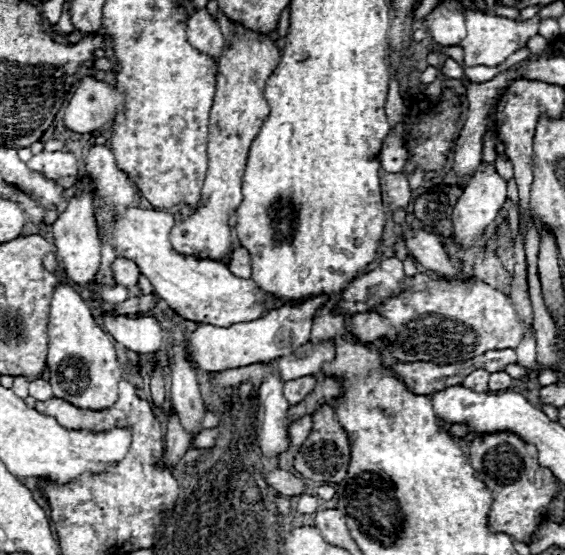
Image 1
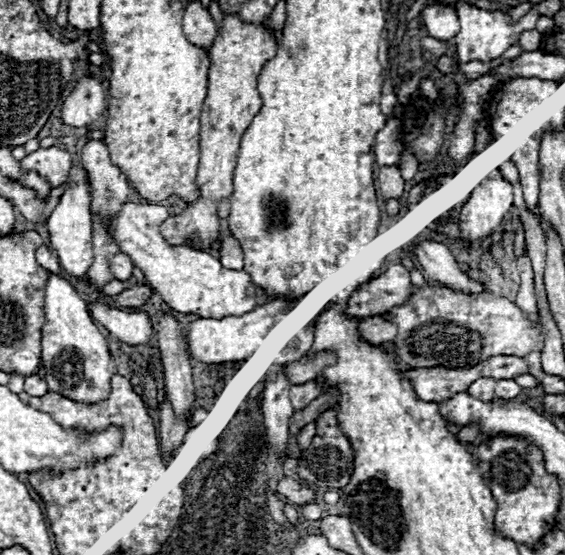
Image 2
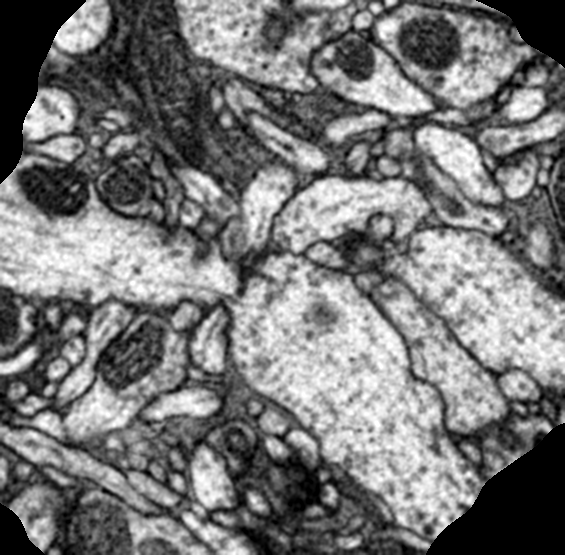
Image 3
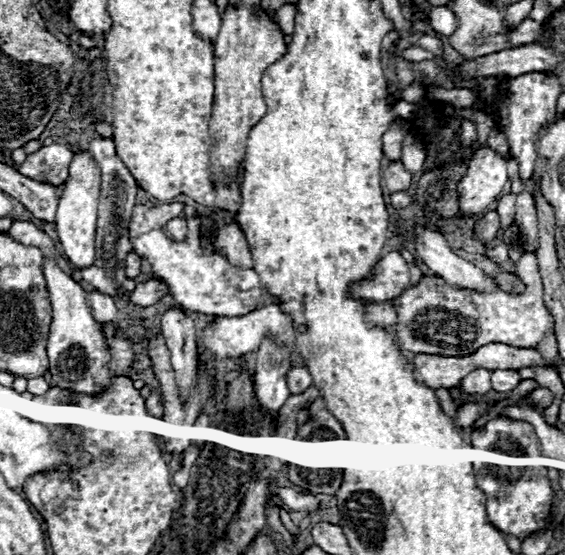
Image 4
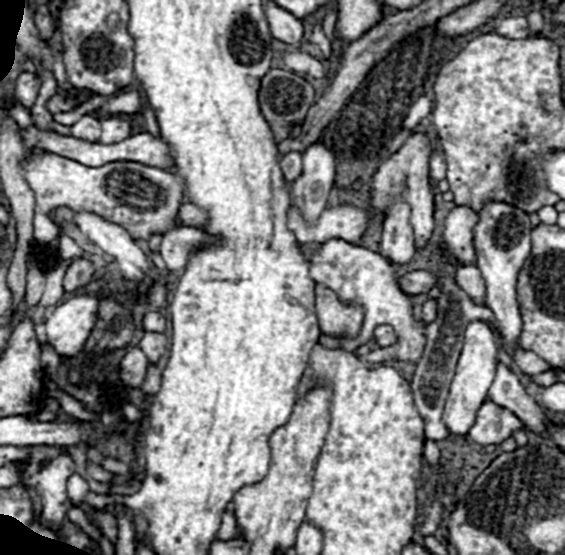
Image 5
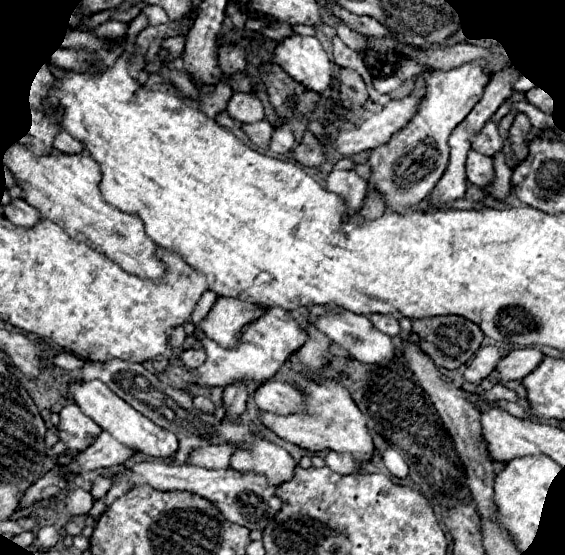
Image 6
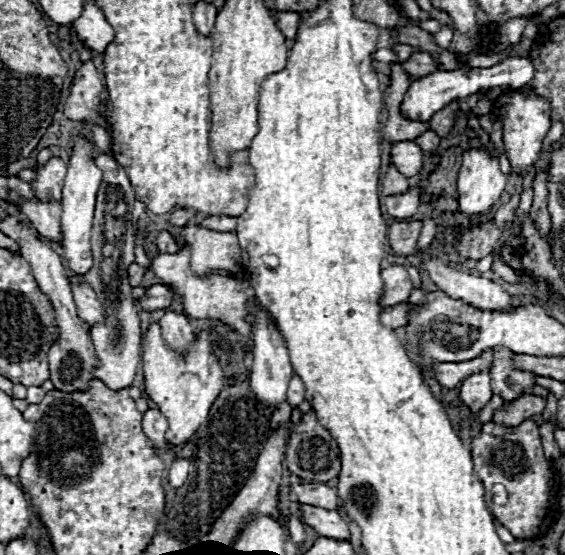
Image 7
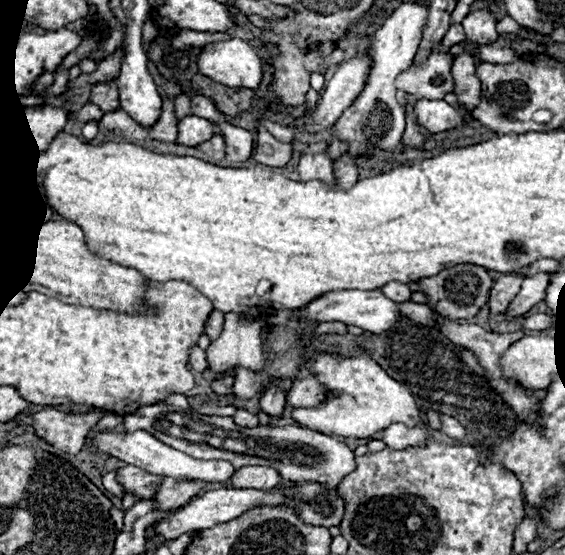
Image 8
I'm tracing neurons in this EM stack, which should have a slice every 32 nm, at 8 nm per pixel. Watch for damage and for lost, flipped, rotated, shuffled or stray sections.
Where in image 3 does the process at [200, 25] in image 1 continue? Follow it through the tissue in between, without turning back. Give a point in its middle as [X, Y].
[514, 384]

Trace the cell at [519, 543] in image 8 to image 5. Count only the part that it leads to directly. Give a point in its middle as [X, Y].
[516, 27]

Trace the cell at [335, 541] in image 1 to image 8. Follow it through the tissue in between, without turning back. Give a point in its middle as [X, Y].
[533, 289]

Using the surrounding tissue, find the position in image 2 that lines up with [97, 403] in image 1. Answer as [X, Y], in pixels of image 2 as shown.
[92, 398]

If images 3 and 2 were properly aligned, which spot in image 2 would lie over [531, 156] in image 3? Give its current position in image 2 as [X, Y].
[22, 170]

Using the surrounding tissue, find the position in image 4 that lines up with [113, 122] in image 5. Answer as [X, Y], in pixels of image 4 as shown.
[481, 392]

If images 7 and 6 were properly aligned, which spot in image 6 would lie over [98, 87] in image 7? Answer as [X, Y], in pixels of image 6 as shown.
[24, 338]

